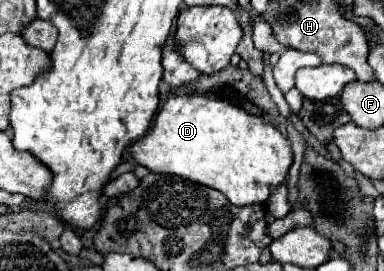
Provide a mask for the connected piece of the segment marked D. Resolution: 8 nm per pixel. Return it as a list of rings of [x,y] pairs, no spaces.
[[[172,95],[158,115],[150,131],[132,143],[132,157],[154,173],[168,173],[190,179],[224,193],[232,205],[264,203],[272,195],[272,187],[286,181],[286,173],[294,161],[292,145],[286,135],[258,111],[248,111],[240,103],[206,95]]]

